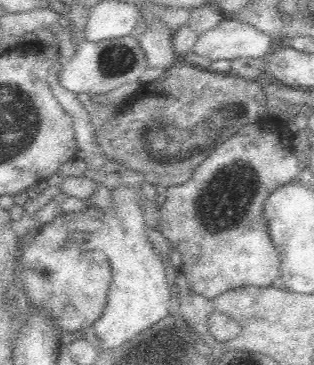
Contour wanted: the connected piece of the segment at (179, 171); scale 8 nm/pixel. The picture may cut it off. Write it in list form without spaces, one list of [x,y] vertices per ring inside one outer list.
[[[183,59],[165,71],[154,82],[141,85],[124,104],[116,116],[98,122],[96,139],[101,154],[116,161],[129,172],[141,175],[151,186],[179,186],[190,180],[194,169],[221,142],[230,138],[246,125],[260,122],[267,117],[266,90],[256,82],[232,74],[214,73],[204,67],[193,67]]]

